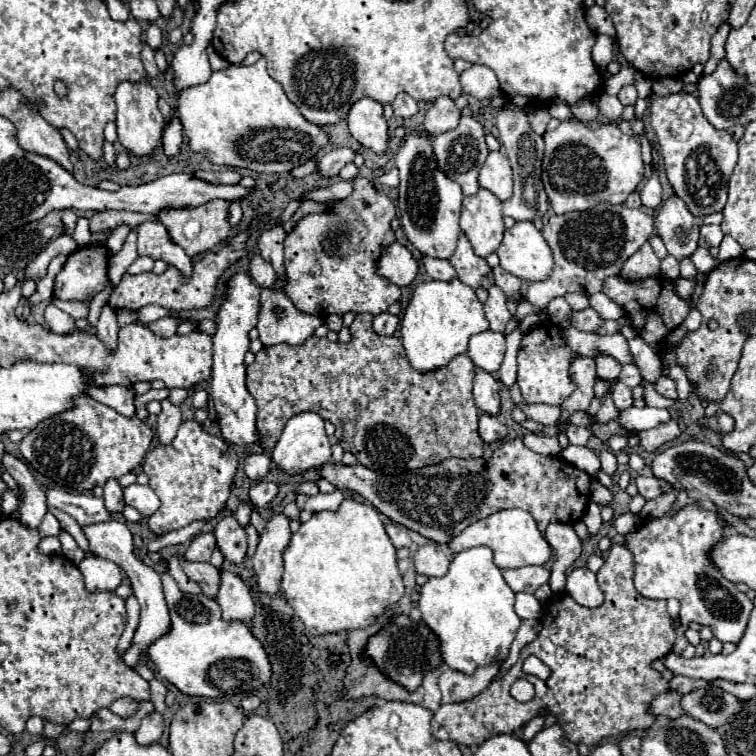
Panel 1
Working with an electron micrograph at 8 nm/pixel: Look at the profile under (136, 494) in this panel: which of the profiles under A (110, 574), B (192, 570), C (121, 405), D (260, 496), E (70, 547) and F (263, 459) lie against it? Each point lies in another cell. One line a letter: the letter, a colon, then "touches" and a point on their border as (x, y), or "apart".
A: apart
B: apart
C: apart
D: apart
E: apart
F: apart

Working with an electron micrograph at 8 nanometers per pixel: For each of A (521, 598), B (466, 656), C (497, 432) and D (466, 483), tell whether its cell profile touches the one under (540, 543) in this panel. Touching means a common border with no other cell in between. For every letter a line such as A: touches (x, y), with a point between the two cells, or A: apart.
A: apart
B: touches (489, 549)
C: apart
D: touches (499, 511)

